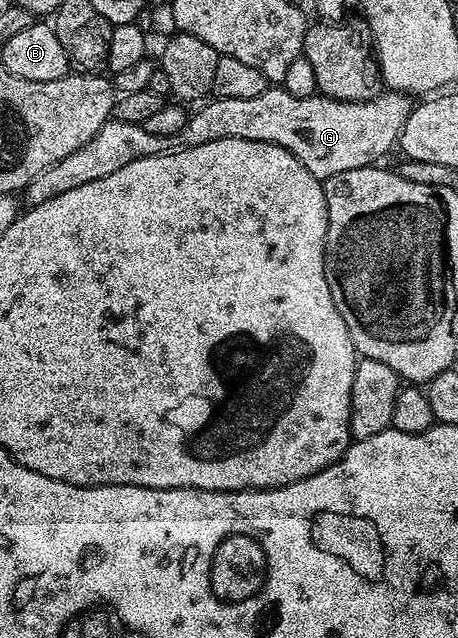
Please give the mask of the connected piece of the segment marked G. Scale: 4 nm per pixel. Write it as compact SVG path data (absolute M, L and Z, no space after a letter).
M267 87L252 99L214 97L199 104L195 108L198 110L187 116L184 127L171 137L152 135L145 125L111 119L104 123L99 133L92 135L88 143L84 143L84 147L76 147L72 155L40 171L24 190L25 204L39 205L48 199L56 199L56 195L64 195L64 191L72 191L72 187L105 179L120 171L120 167L136 163L136 159L200 147L200 143L216 143L216 139L252 139L279 145L296 155L312 175L325 179L340 175L340 171L356 171L356 167L381 162L381 157L397 146L411 108L412 101L407 94L393 91L379 92L370 101L337 101L321 95L297 97L288 95L288 91L281 87Z

